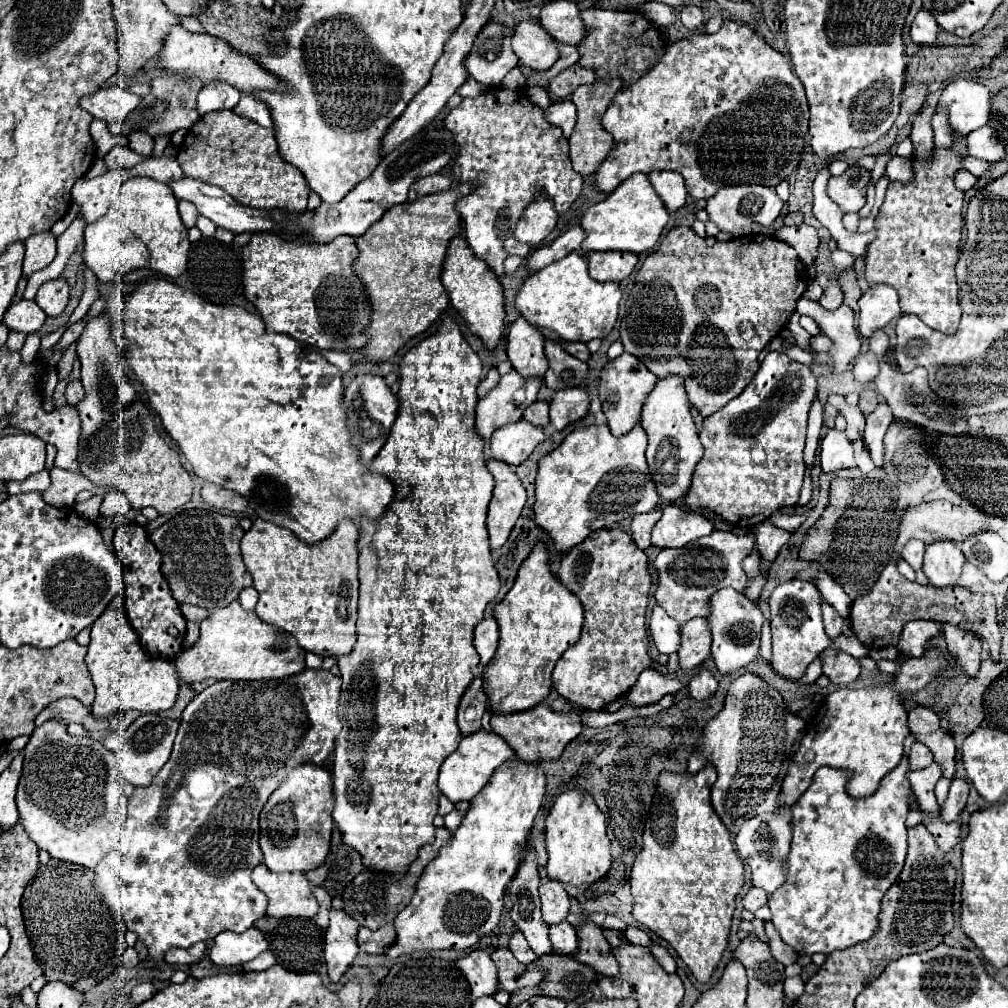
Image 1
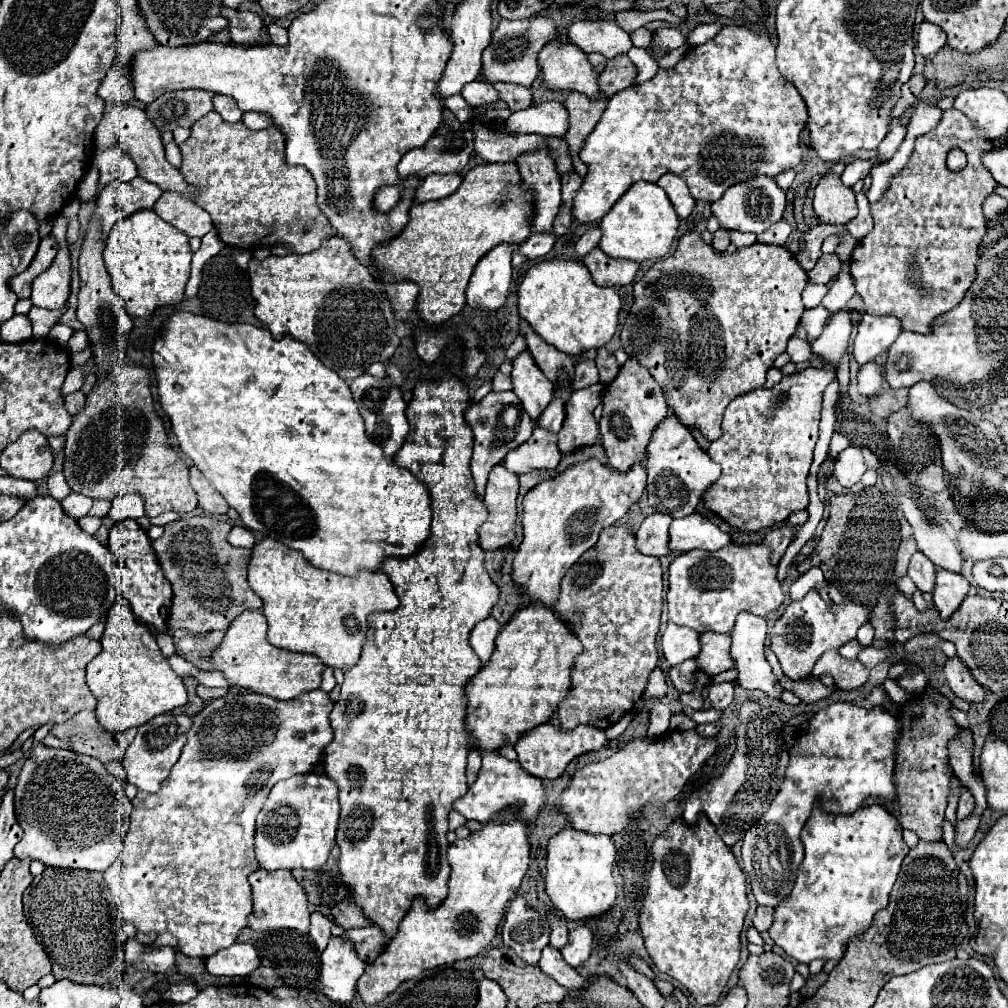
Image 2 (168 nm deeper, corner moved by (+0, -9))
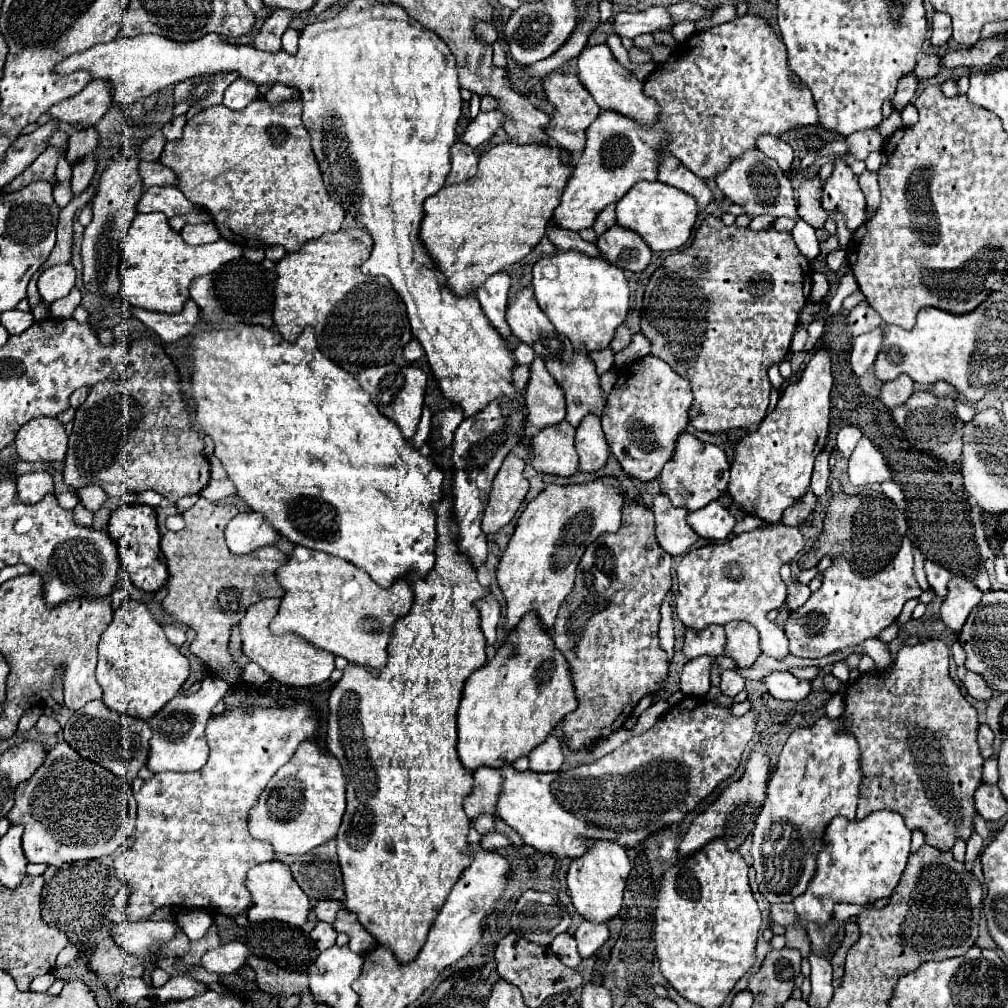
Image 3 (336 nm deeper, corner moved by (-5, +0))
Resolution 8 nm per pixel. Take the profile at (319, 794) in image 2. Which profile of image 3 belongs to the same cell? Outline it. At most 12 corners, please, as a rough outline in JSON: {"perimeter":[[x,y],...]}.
{"perimeter":[[305,741],[249,813],[279,855],[335,839],[345,775]]}

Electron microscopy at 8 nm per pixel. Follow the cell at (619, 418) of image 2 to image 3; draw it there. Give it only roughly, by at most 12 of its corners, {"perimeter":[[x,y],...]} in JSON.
{"perimeter":[[665,361],[619,371],[603,431],[623,471],[657,479],[693,395]]}

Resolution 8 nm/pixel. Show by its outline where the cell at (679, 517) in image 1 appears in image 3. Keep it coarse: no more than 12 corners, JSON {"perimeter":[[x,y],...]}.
{"perimeter":[[717,501],[687,521],[707,541],[723,541],[735,527]]}

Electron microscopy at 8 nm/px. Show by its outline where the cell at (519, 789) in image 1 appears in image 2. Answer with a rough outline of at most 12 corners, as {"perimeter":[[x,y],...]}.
{"perimeter":[[528,826],[448,848],[448,898],[414,900],[366,966],[366,1006],[478,956],[528,870]]}

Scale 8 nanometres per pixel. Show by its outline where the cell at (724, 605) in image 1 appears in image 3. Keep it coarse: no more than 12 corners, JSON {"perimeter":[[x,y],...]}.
{"perimeter":[[789,671],[769,673],[763,683],[775,699],[801,701],[811,691]]}

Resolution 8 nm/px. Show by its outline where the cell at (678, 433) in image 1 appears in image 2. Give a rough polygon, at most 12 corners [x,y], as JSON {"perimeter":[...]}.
{"perimeter":[[670,414],[648,444],[648,504],[694,514],[720,466]]}

